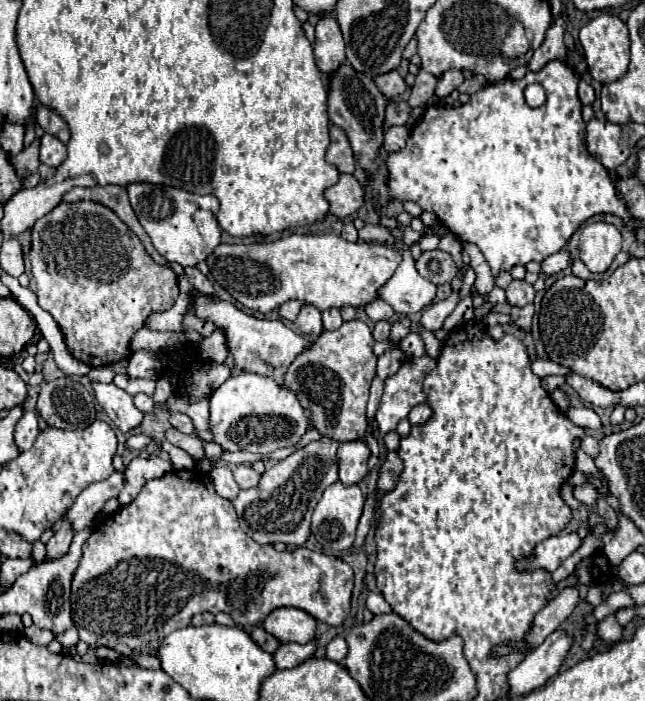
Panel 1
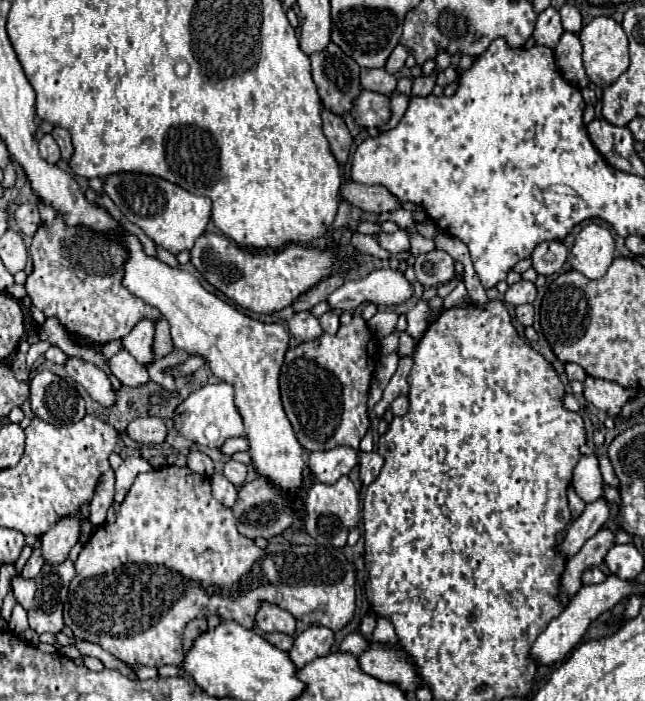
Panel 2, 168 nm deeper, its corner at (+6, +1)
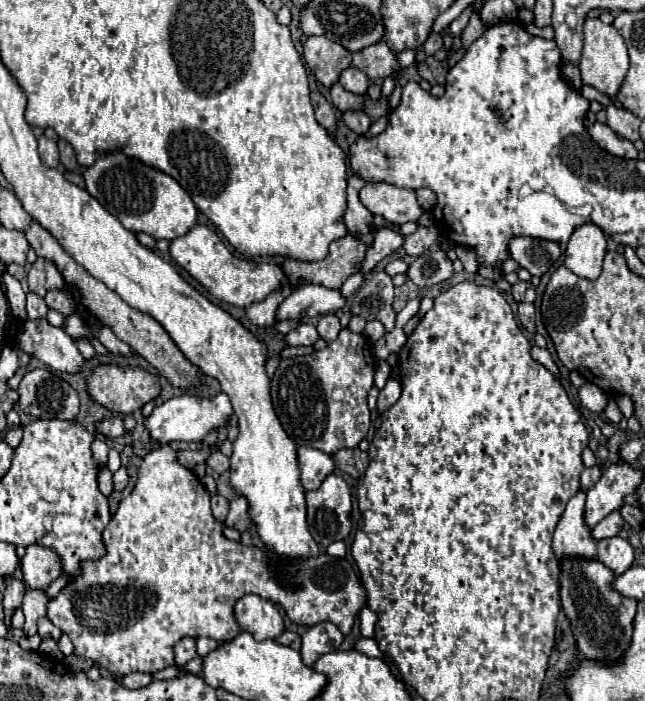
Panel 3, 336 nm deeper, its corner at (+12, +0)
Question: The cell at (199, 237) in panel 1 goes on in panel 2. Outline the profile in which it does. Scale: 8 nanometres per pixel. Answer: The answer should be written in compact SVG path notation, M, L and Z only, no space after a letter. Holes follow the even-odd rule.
M134 172L112 174L104 182L104 192L120 208L122 216L142 228L156 246L162 246L174 256L182 250L190 250L194 242L206 232L212 208L212 200L208 196L194 196L168 180Z

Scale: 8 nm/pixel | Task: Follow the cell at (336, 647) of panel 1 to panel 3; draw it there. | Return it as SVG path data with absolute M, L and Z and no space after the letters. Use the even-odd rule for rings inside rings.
M358 639L356 641L356 649L360 651L360 653L364 653L364 655L368 655L368 657L382 657L382 653L380 653L380 649L378 649L378 643L374 641L374 639Z

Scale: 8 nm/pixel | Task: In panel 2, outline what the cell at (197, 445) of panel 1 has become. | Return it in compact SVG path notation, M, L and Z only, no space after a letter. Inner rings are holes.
M134 418L128 426L128 436L142 444L162 444L166 440L166 426L160 418Z

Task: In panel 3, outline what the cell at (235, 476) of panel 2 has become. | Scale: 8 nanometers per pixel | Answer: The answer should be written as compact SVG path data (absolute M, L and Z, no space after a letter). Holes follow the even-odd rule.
M212 451L210 457L206 459L206 463L208 463L216 473L224 473L224 471L228 471L228 467L230 467L230 459L228 459L226 455L222 455L220 451Z

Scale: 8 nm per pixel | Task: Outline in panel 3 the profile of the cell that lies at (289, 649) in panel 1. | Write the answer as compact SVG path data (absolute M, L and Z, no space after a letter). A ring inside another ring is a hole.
M318 623L314 627L310 627L304 635L302 635L302 659L306 665L314 665L322 655L336 651L342 643L344 635L340 633L340 629L334 623Z

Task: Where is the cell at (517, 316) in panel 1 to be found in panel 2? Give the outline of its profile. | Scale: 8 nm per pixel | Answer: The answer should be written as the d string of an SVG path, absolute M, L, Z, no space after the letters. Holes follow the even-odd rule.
M532 304L516 306L516 308L514 308L514 318L516 318L516 322L522 324L522 326L532 326L532 320L534 320L534 308L532 308Z

